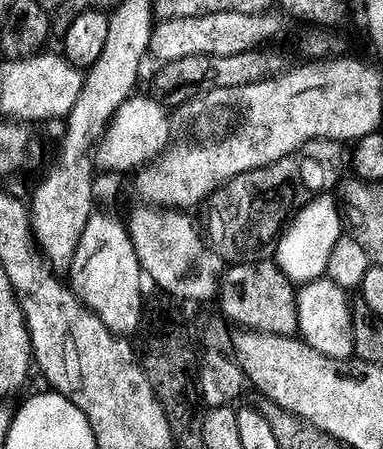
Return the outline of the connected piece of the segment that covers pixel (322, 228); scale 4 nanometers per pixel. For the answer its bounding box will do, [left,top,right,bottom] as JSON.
[276,195,343,285]

